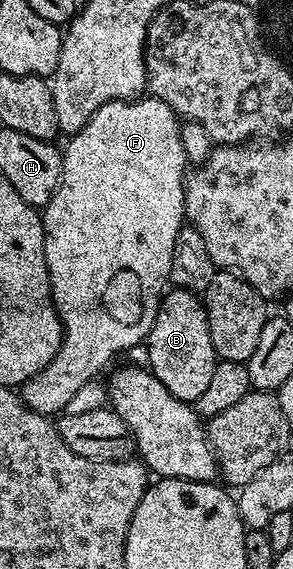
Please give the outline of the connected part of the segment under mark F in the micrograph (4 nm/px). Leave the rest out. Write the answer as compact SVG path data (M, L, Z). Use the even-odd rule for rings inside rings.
M141 96L135 100L127 102L111 102L83 126L77 134L71 135L67 139L68 147L63 147L64 167L60 173L60 183L54 192L54 196L48 201L47 206L43 207L42 217L44 219L44 251L46 252L46 268L50 276L50 288L52 289L52 302L56 306L56 315L60 318L60 324L64 328L64 343L60 346L58 356L42 368L30 380L26 380L23 386L19 387L18 393L24 402L39 414L49 416L59 415L67 411L74 396L81 391L82 386L87 382L95 382L101 377L99 375L104 368L111 362L112 358L119 356L123 350L128 350L131 346L136 346L147 339L150 328L156 319L156 313L160 307L160 299L166 293L169 285L170 260L174 256L174 244L180 231L180 227L185 225L184 217L184 180L186 177L186 159L182 140L180 139L181 123L178 121L177 114L162 100L151 96Z

